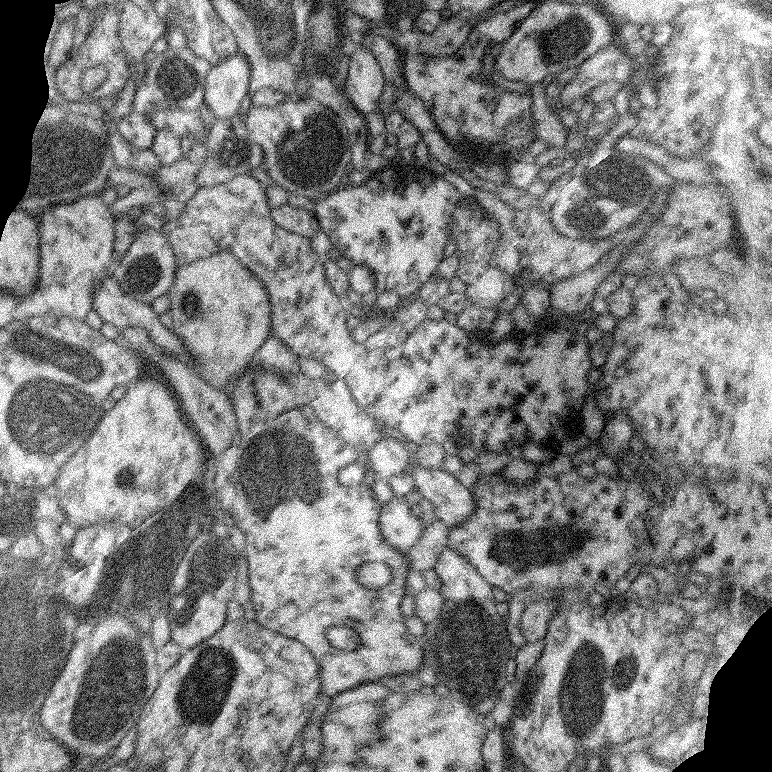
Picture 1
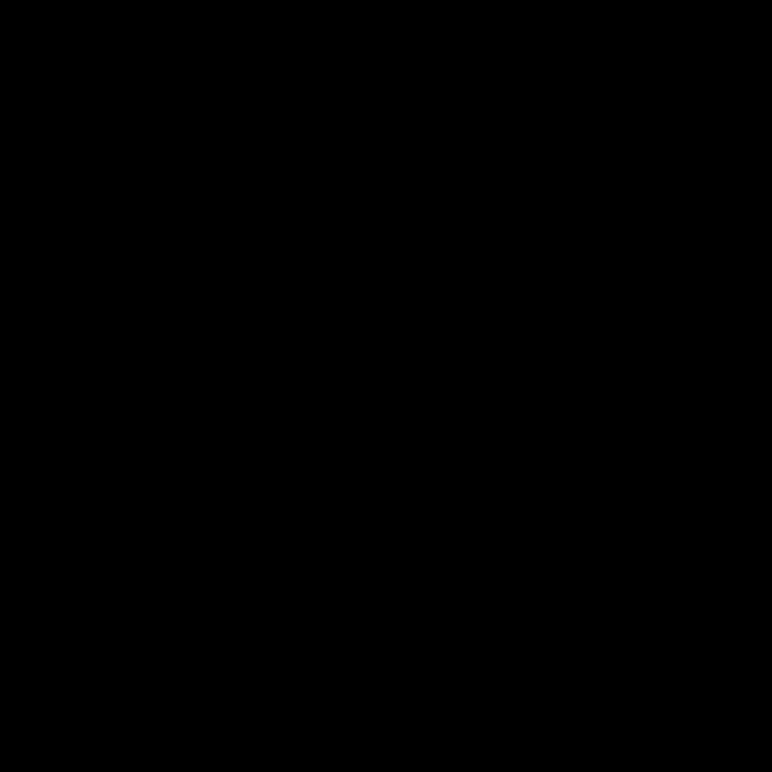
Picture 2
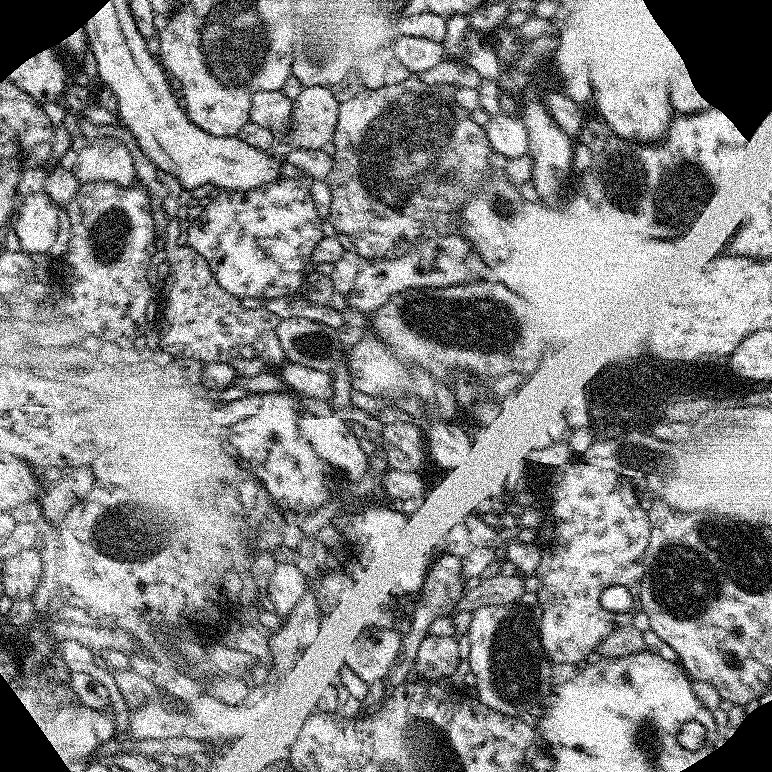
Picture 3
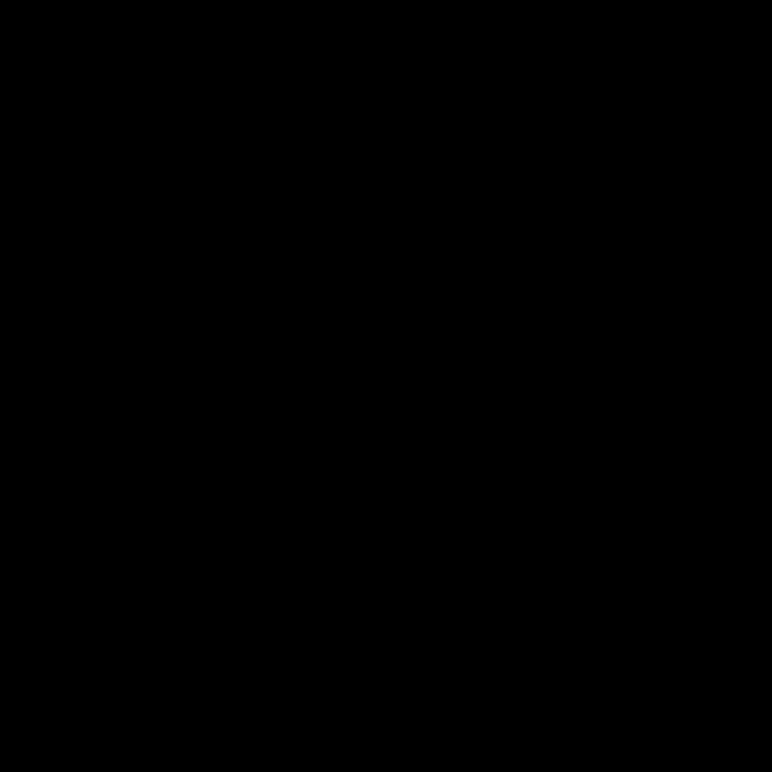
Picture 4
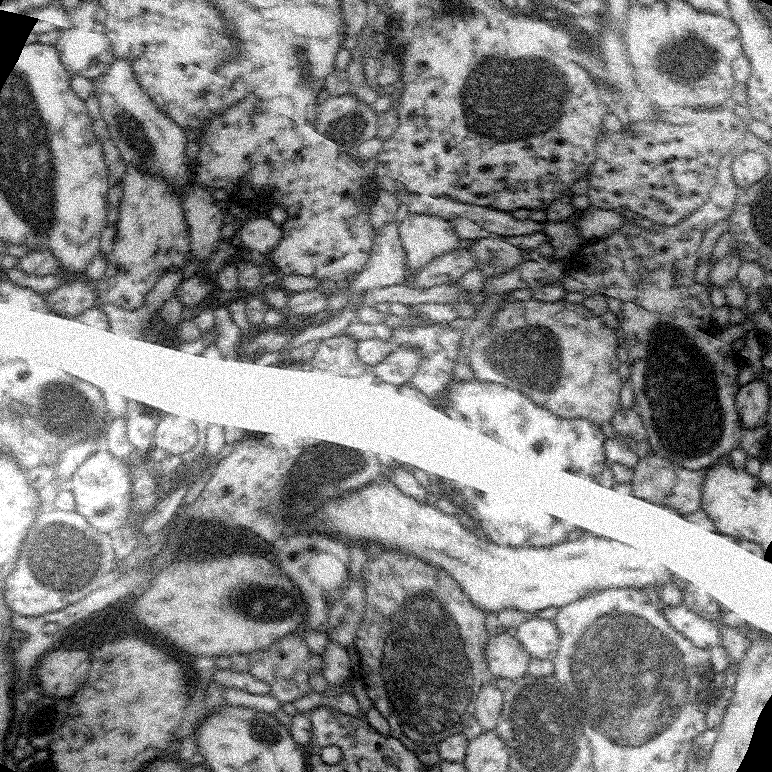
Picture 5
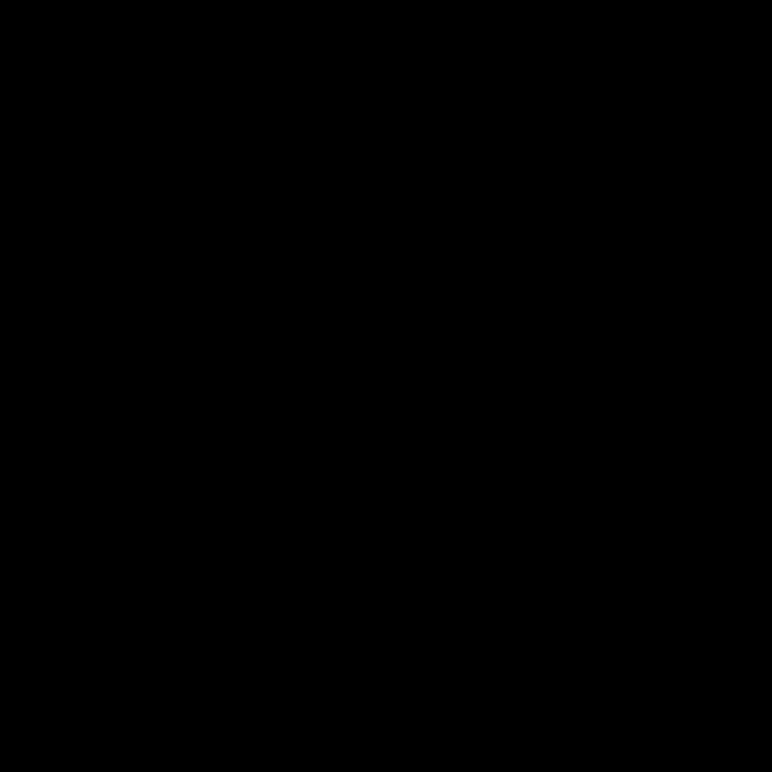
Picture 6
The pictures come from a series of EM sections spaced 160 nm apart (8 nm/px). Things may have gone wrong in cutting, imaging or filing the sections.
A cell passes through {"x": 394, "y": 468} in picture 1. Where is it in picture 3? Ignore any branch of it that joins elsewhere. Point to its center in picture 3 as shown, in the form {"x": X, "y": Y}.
{"x": 450, "y": 446}

